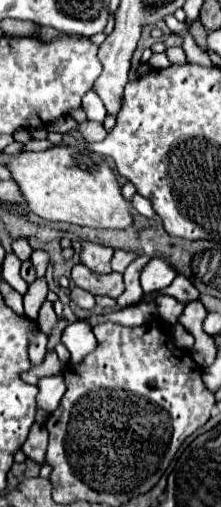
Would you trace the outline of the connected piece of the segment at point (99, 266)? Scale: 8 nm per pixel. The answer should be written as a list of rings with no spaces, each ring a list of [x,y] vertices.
[[[84,242],[82,244],[82,252],[80,252],[80,260],[92,272],[108,274],[108,272],[112,272],[112,268],[110,268],[112,254],[114,254],[114,250],[110,246],[100,246],[100,244],[94,244],[94,242]]]

